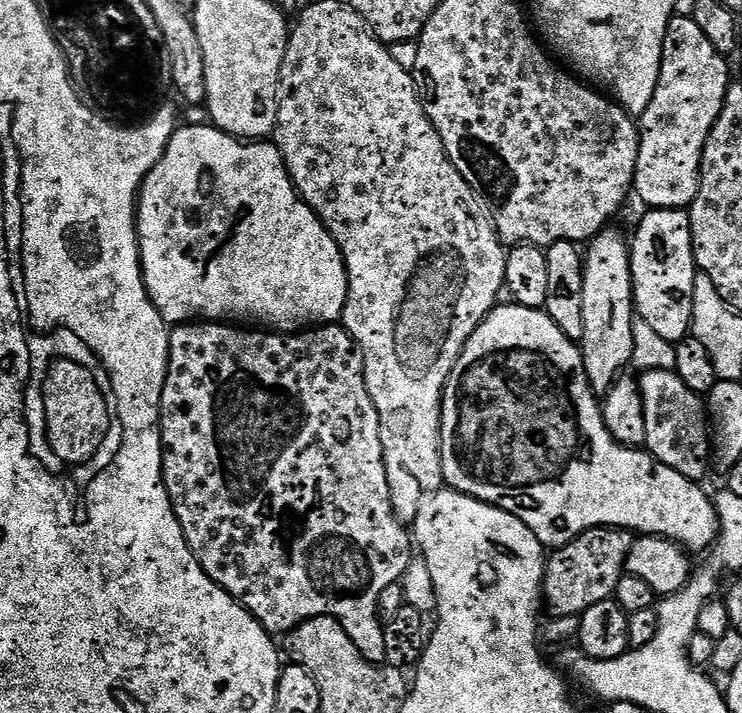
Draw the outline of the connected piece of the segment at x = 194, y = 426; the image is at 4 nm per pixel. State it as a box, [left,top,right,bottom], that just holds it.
[160,322,414,664]

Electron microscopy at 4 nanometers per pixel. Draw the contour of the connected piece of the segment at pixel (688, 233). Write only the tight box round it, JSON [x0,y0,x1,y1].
[630,208,698,342]

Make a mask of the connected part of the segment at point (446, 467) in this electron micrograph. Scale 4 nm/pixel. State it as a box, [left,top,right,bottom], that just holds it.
[441,302,720,554]

